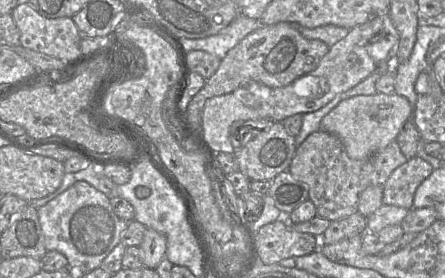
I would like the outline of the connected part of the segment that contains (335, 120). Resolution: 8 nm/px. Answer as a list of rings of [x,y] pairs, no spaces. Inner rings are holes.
[[[376,92],[342,100],[323,117],[320,130],[337,136],[351,159],[366,160],[396,140],[403,124],[413,116],[414,108],[404,96]]]

